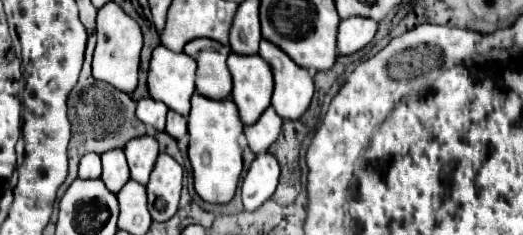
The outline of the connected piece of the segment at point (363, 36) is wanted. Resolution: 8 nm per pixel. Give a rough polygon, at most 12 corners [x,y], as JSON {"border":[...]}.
{"border":[[365,17],[339,23],[337,49],[351,55],[373,41],[377,23]]}

